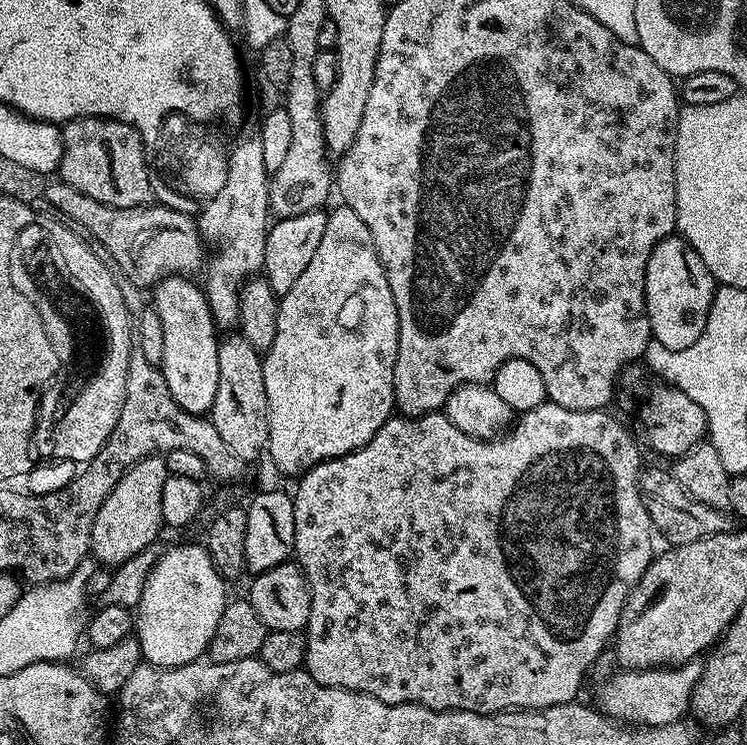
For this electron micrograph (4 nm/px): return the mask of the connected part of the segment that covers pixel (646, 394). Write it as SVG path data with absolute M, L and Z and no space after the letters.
M640 366L625 368L618 384L621 389L625 388L626 391L633 392L634 395L644 399L640 404L640 424L644 427L644 436L648 439L649 446L657 448L666 456L679 458L705 443L708 436L706 410L702 410L702 406L698 406L694 398L686 398L682 390L663 382L648 384L647 378L644 377L645 369L636 367Z

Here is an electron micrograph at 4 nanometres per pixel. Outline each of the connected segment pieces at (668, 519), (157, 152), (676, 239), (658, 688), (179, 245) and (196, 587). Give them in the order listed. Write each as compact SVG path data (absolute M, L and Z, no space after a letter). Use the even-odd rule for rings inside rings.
M647 467L640 476L640 495L655 531L659 535L661 533L671 545L694 542L698 538L709 537L710 534L731 531L731 517L721 509L706 506L705 503L694 499L672 476L669 469Z
M184 116L165 117L166 125L154 126L154 134L144 137L144 155L148 173L153 182L161 182L165 193L172 188L186 188L190 198L211 199L226 184L228 173L228 150L209 132L207 125ZM178 176L182 182L178 182ZM176 180L176 182L174 182ZM182 184L182 186L176 186Z
M679 234L658 242L650 254L650 262L646 262L646 310L652 339L662 342L666 350L686 350L697 338L696 268L698 272L703 267L702 258Z
M685 662L679 666L617 671L617 676L606 681L600 688L599 711L613 720L645 728L666 726L676 720L684 720L700 670L699 663Z
M45 183L43 199L48 200L49 206L57 208L62 215L69 216L64 218L87 233L103 251L109 252L112 264L119 272L126 274L134 286L148 290L168 276L195 277L195 272L199 273L205 267L204 238L200 234L199 223L189 213L161 202L129 208L106 206L94 198L86 198L86 194L74 190L74 186L55 183Z
M180 544L169 552L159 553L146 586L142 586L142 598L134 609L134 635L140 643L141 657L155 668L177 668L197 663L207 653L210 642L218 630L218 622L224 613L226 581L214 566L207 547L200 544Z

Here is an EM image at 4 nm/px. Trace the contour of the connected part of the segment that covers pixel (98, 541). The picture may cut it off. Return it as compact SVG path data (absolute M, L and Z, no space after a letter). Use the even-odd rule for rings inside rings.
M153 454L132 464L120 475L118 486L110 490L106 502L102 502L94 518L90 552L101 565L121 564L157 543L156 535L160 528L165 527L162 518L162 486L169 474L164 456Z

